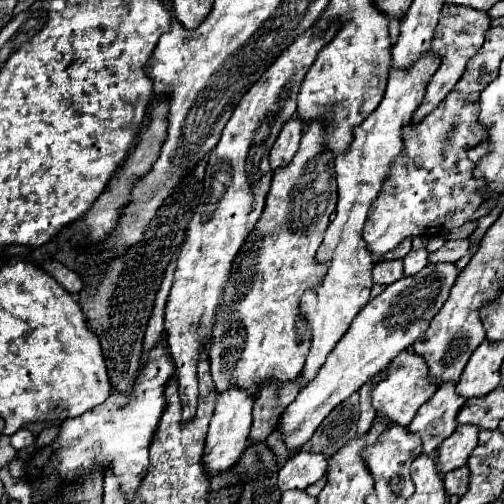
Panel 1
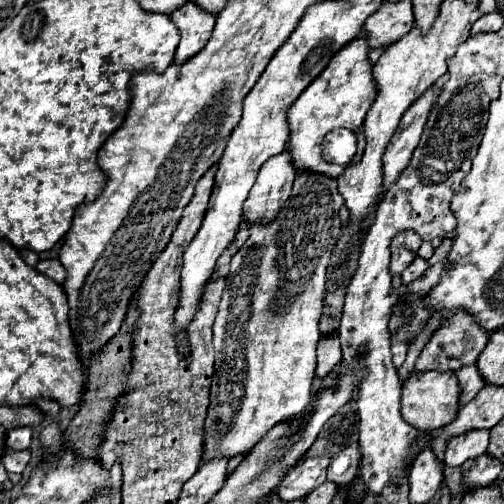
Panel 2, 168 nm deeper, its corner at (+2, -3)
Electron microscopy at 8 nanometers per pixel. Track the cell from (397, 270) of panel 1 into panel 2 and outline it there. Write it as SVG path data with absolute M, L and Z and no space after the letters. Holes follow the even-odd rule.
M405 248L395 250L395 252L393 252L393 256L391 256L391 266L389 266L391 276L401 274L401 272L411 264L411 260L413 260L413 258L415 258L415 256L413 256L409 250L405 250Z

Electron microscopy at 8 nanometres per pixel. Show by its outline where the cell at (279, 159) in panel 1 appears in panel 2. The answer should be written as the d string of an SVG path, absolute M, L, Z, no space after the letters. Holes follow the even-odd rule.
M283 150L281 154L269 158L257 176L255 186L251 188L243 214L249 222L269 222L273 216L277 216L281 204L291 194L291 186L295 180L295 164L289 156L289 150Z

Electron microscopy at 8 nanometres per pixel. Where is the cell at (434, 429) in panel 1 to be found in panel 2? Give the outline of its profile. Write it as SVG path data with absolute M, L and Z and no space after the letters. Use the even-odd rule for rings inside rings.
M465 366L461 370L455 372L457 380L459 380L459 388L461 388L461 394L459 394L459 406L465 406L469 404L469 400L473 400L473 396L483 388L483 378L481 374L477 372L477 366Z

